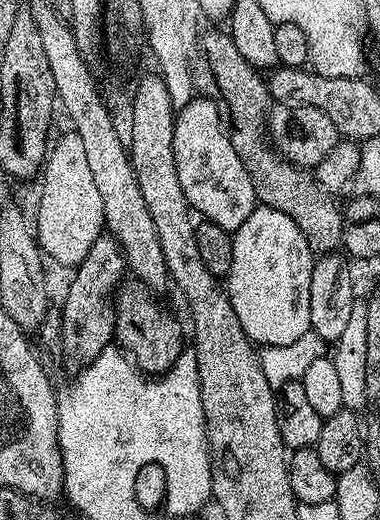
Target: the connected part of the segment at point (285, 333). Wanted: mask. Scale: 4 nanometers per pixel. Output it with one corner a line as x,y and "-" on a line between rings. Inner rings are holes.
256,206
233,232
232,265
225,276
225,290
252,344
293,345
297,337
311,330
309,283
315,260
297,221
275,208

